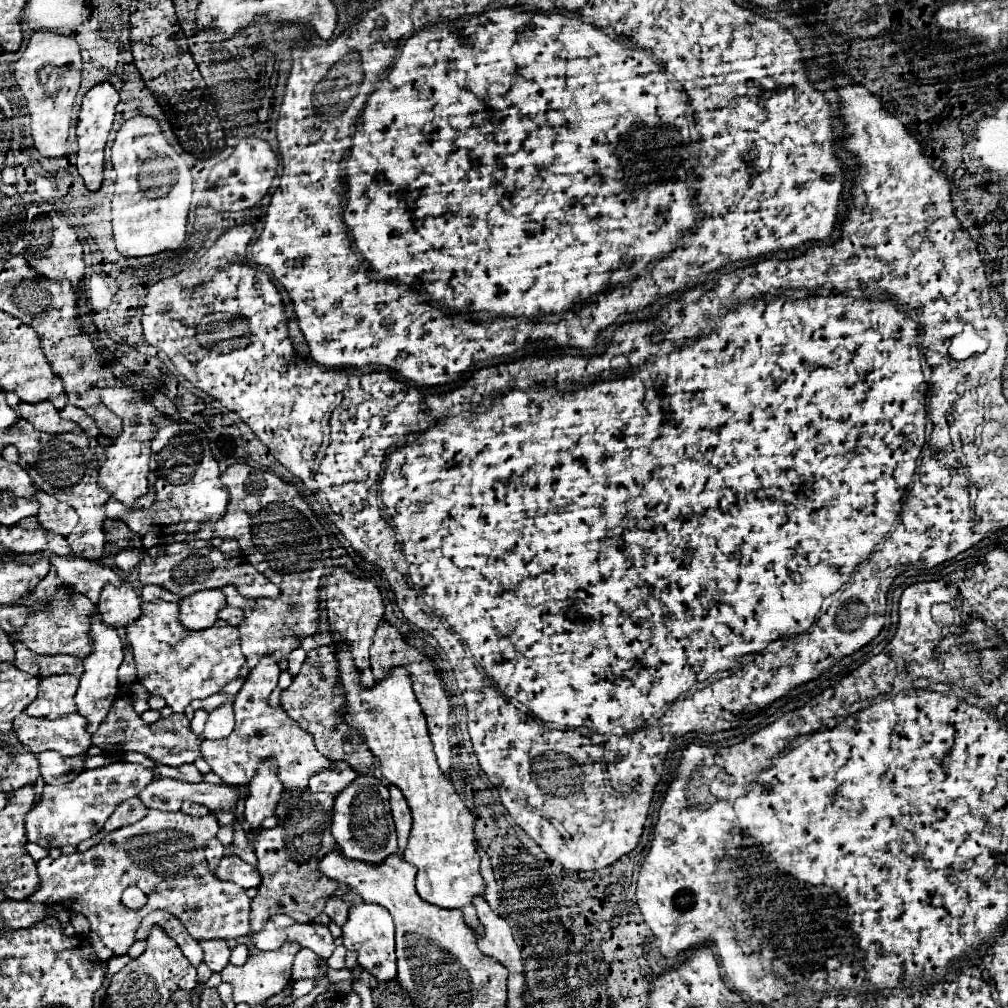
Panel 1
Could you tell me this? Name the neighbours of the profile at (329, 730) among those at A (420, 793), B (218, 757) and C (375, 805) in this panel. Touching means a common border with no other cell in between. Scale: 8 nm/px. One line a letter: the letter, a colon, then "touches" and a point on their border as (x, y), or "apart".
A: touches (345, 714)
B: touches (308, 734)
C: touches (370, 775)

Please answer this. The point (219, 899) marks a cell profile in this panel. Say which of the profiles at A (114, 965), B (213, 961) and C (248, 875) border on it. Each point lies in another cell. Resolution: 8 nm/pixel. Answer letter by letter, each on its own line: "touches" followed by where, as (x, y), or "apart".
A: touches (121, 954)
B: touches (214, 938)
C: touches (229, 881)

